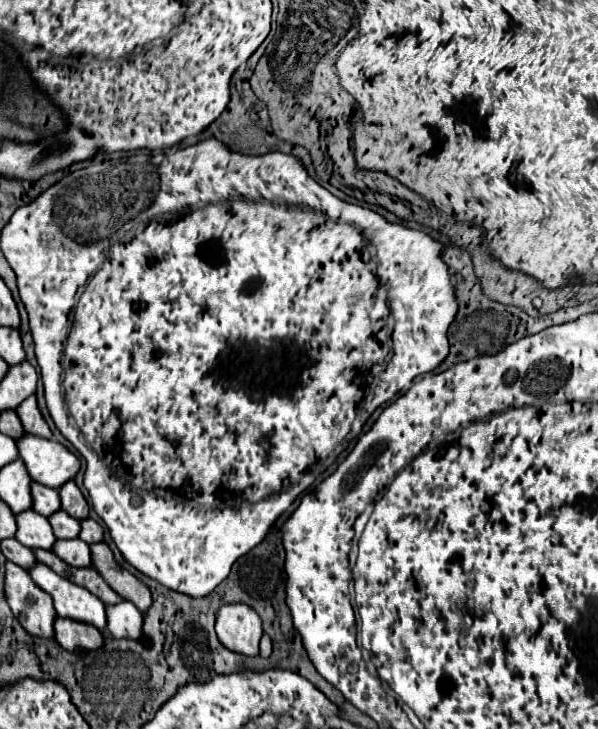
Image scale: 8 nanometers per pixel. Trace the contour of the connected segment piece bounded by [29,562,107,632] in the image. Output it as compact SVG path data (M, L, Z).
M35 562L33 568L29 568L29 576L39 588L51 594L57 616L93 624L101 632L105 630L105 606L101 604L101 600L97 600L97 596L89 594L87 588L81 588L71 580L65 580L63 576L55 574L49 566L39 562Z

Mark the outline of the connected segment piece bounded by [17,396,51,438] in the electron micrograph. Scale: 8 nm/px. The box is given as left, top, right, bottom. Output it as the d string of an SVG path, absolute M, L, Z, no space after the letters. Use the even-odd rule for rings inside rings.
M29 396L29 400L21 402L21 408L17 408L17 416L19 416L25 432L51 438L51 430L49 430L47 422L43 420L43 416L37 408L37 398L35 396Z

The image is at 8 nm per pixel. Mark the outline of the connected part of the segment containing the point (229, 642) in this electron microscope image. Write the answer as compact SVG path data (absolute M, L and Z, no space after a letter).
M223 604L217 612L215 630L229 650L245 656L259 654L263 622L247 604Z

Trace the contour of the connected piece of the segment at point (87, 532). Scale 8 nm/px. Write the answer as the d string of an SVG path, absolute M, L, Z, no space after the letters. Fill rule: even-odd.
M85 518L81 520L81 532L79 532L79 538L87 544L95 544L95 542L101 542L103 540L103 528L91 520L91 518Z

